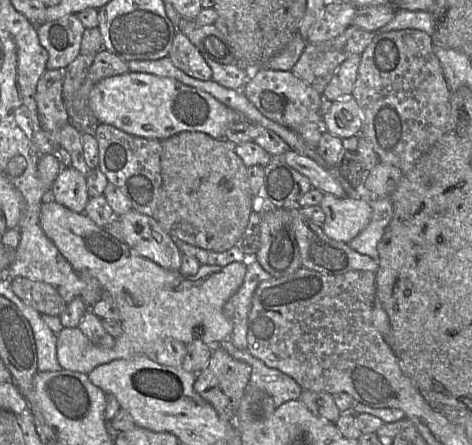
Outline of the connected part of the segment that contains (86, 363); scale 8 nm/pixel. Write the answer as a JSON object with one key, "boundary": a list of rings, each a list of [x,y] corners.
{"boundary":[[[51,191],[42,198],[39,223],[77,273],[98,280],[118,306],[122,323],[122,334],[110,348],[92,343],[78,327],[64,327],[56,343],[57,359],[63,369],[87,375],[97,366],[117,359],[146,355],[156,360],[156,351],[166,339],[188,344],[199,337],[211,347],[229,340],[233,323],[225,315],[224,306],[244,282],[245,263],[201,265],[194,275],[164,269],[104,231],[84,212],[74,212],[56,202]]]}

